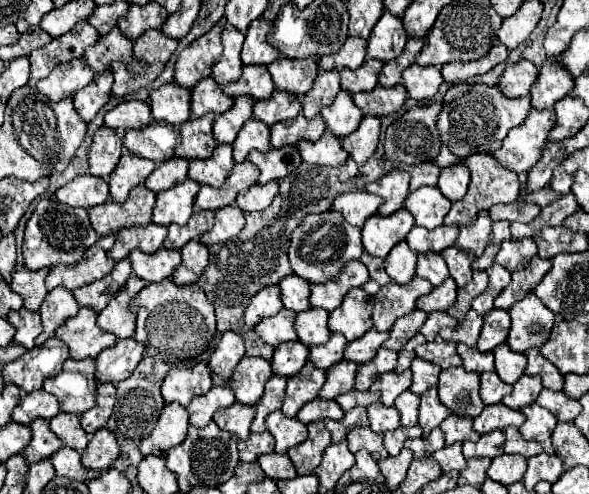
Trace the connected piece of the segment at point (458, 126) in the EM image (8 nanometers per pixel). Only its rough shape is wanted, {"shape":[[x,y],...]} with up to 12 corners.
{"shape":[[454,84],[440,138],[458,158],[492,154],[530,112],[530,96]]}

